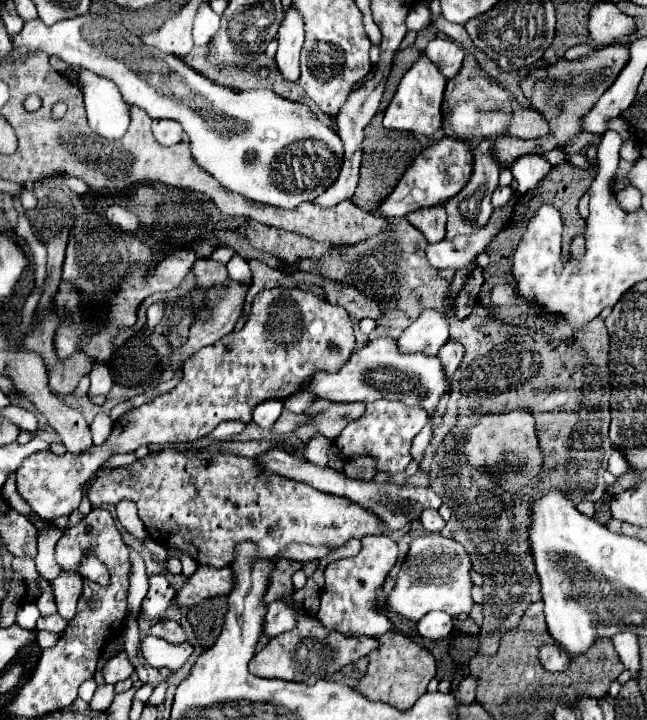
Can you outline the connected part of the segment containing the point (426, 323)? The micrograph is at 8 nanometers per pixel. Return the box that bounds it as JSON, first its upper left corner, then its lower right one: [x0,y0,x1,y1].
[396,310,448,356]

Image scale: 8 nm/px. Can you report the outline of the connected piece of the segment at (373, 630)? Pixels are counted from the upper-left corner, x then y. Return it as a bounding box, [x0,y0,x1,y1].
[316,536,398,636]

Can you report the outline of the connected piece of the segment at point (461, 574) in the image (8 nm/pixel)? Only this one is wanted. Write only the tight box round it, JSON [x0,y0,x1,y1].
[380,534,472,620]

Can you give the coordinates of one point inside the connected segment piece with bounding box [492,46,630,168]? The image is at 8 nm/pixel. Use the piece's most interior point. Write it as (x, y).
(564, 97)

